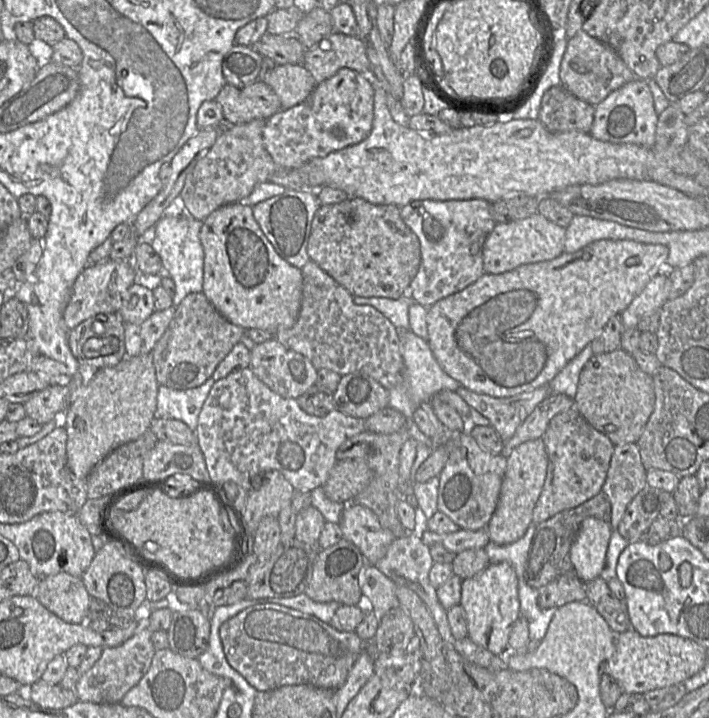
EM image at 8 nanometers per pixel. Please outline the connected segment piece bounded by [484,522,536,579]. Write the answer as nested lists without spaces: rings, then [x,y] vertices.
[[[531,522],[525,534],[511,544],[498,545],[490,541],[484,547],[490,563],[508,562],[515,569],[517,578],[524,578],[524,572],[526,572],[526,556],[535,533],[535,528],[534,523]]]

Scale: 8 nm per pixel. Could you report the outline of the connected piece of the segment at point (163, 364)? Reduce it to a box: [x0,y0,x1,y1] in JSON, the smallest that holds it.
[151,291,244,389]

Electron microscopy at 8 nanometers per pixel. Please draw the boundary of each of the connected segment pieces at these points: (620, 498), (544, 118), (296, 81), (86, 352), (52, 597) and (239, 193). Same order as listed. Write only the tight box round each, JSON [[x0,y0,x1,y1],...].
[[602,443,647,530],[538,85,594,133],[264,64,316,110],[68,313,125,368],[34,572,91,624],[178,119,278,221]]

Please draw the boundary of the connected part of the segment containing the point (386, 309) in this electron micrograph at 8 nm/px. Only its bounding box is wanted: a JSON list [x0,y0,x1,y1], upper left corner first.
[353,295,416,330]

